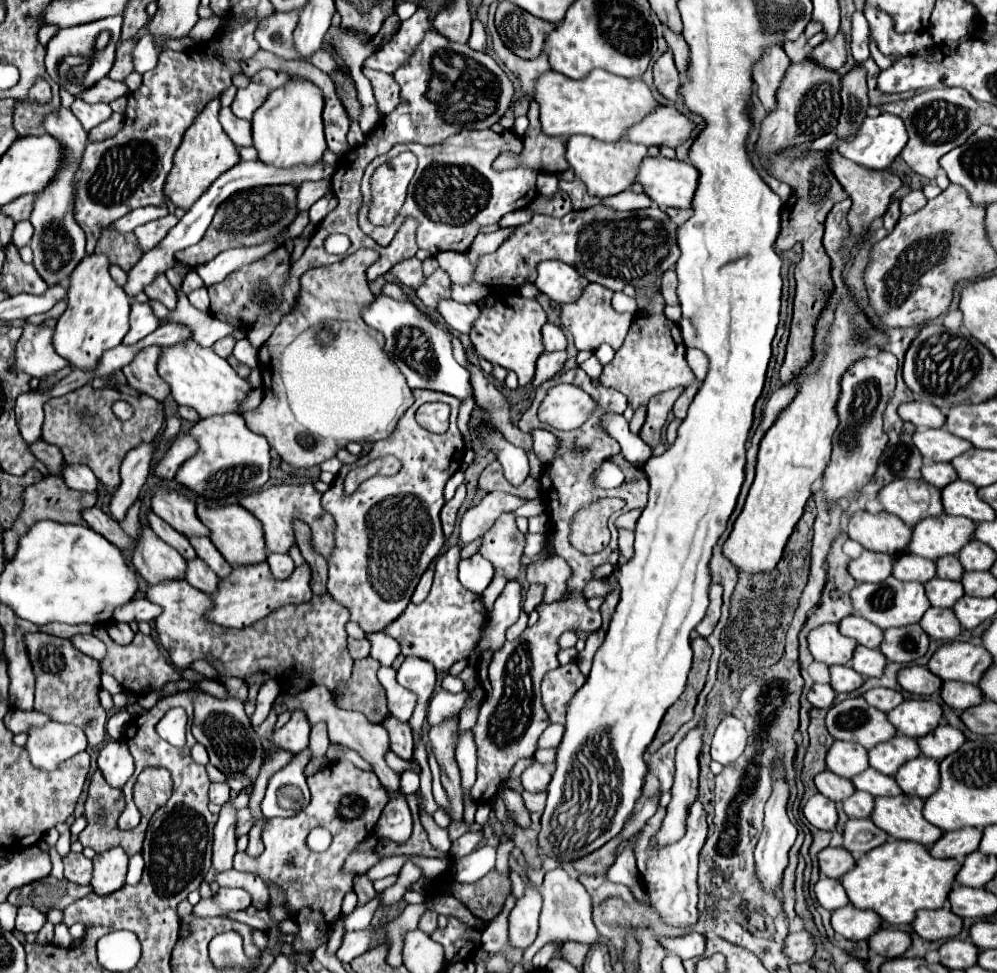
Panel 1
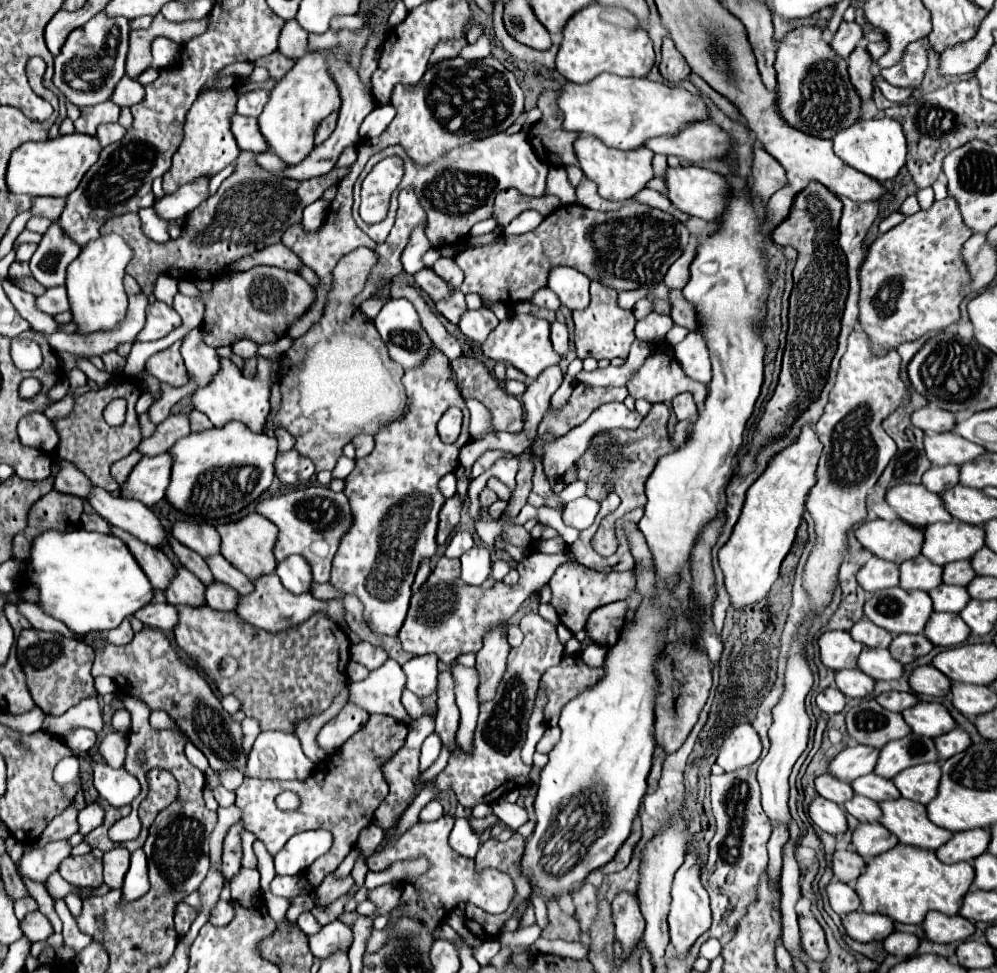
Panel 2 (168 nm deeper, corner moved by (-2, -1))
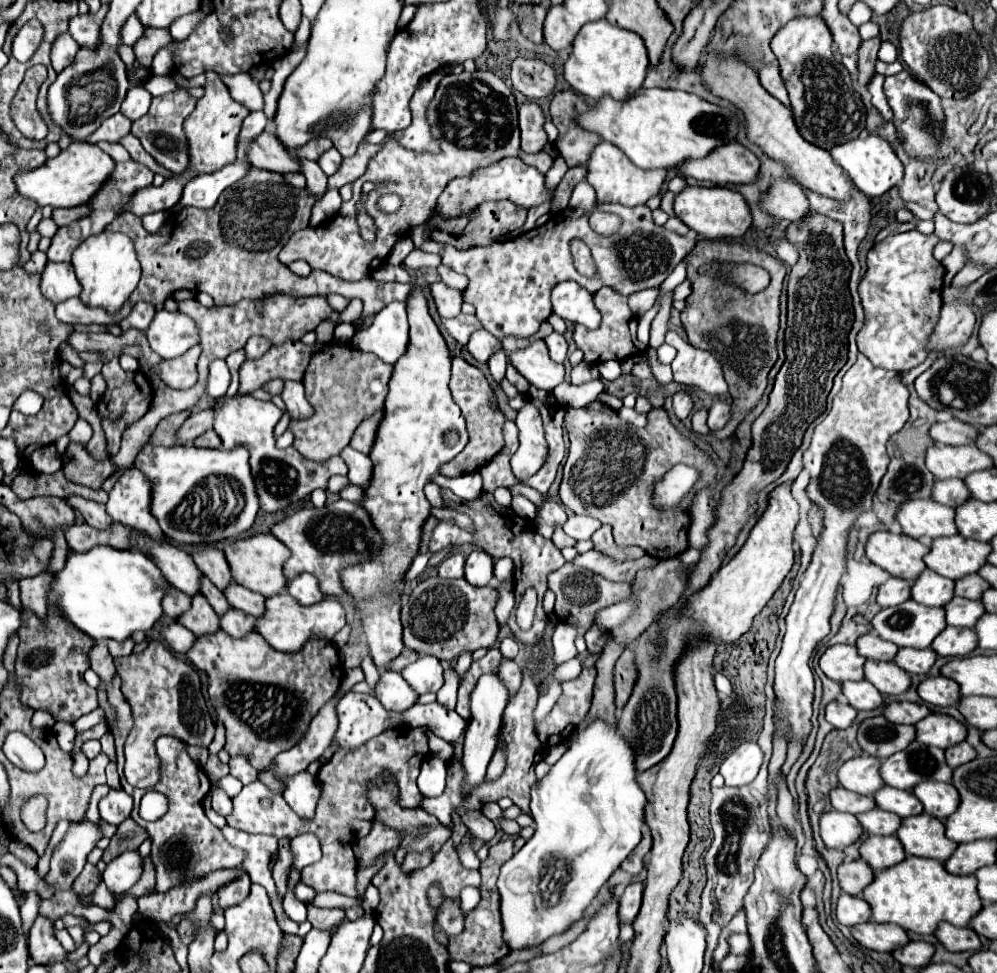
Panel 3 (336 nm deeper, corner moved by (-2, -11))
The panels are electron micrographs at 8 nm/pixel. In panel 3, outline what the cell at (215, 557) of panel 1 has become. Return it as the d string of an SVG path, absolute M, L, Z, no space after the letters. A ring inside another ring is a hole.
M232 580L232 584L228 584L222 592L224 592L226 600L230 602L230 606L240 608L242 612L252 614L254 618L262 616L262 612L264 612L264 600L266 600L262 594L256 594L256 592L240 586L240 584L234 582L234 580Z

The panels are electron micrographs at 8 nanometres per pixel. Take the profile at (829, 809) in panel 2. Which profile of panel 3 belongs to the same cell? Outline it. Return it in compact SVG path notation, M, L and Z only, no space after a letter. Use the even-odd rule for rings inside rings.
M836 810L824 812L820 816L820 836L828 848L844 850L846 846L854 844L862 834L858 822L852 814L840 814Z

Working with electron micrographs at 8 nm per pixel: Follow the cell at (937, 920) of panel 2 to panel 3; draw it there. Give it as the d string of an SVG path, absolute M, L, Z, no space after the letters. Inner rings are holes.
M942 922L938 924L934 936L948 952L966 952L966 950L976 952L980 948L980 938L972 928L956 928L952 924Z

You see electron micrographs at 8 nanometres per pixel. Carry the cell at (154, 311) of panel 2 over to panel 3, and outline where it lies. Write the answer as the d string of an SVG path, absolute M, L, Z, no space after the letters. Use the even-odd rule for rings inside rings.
M158 310L146 330L150 348L162 358L176 358L198 342L198 328L182 312Z

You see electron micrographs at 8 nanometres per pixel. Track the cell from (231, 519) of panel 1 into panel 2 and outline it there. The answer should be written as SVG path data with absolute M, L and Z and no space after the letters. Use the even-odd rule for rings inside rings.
M248 514L238 522L232 524L222 524L216 526L220 538L222 538L222 556L228 562L234 562L234 566L238 566L238 570L242 570L252 582L256 578L260 578L262 574L270 574L276 568L276 560L274 560L274 542L278 536L278 528L264 516L260 514Z

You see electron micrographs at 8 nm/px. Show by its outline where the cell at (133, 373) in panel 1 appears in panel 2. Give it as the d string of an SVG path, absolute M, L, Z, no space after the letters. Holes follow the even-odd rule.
M174 342L170 348L156 352L146 362L146 372L156 376L160 382L170 386L184 386L188 382L188 374L184 368L184 360L180 356L180 342Z

